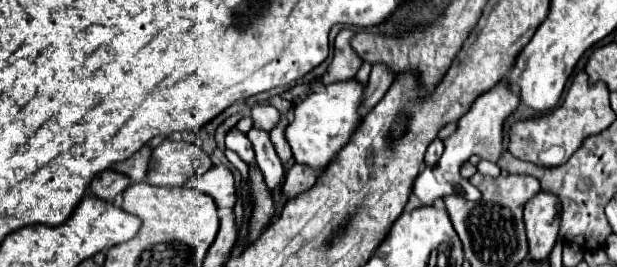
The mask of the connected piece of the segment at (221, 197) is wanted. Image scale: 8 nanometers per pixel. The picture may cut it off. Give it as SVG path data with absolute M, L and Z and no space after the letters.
M216 165L204 175L190 181L194 189L200 193L210 195L218 207L234 207L236 205L236 187L234 187L234 175L228 167Z

